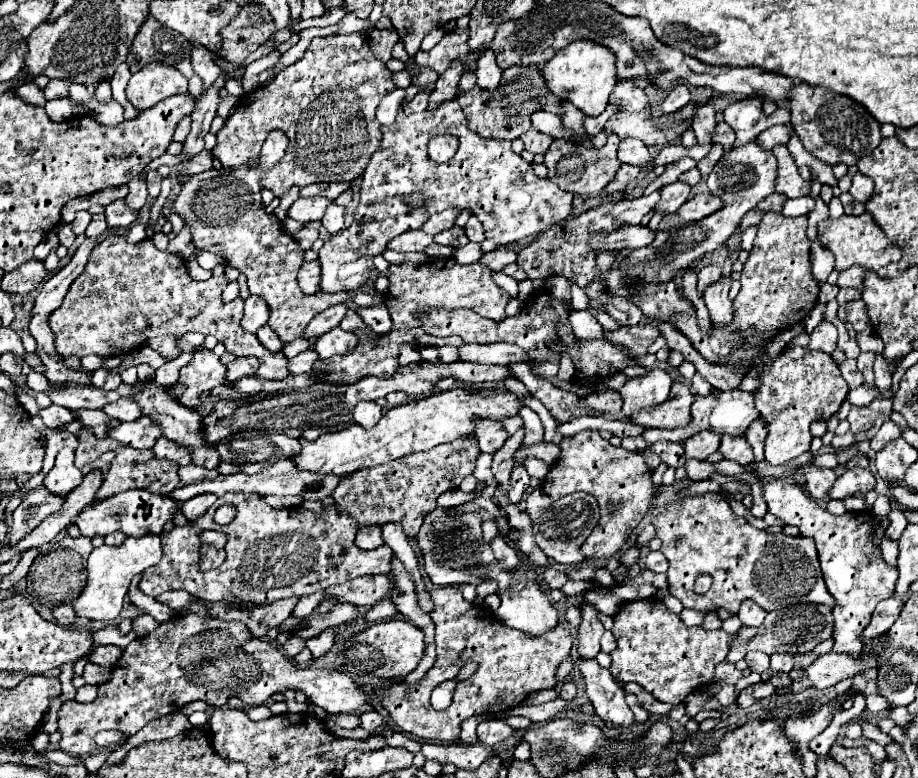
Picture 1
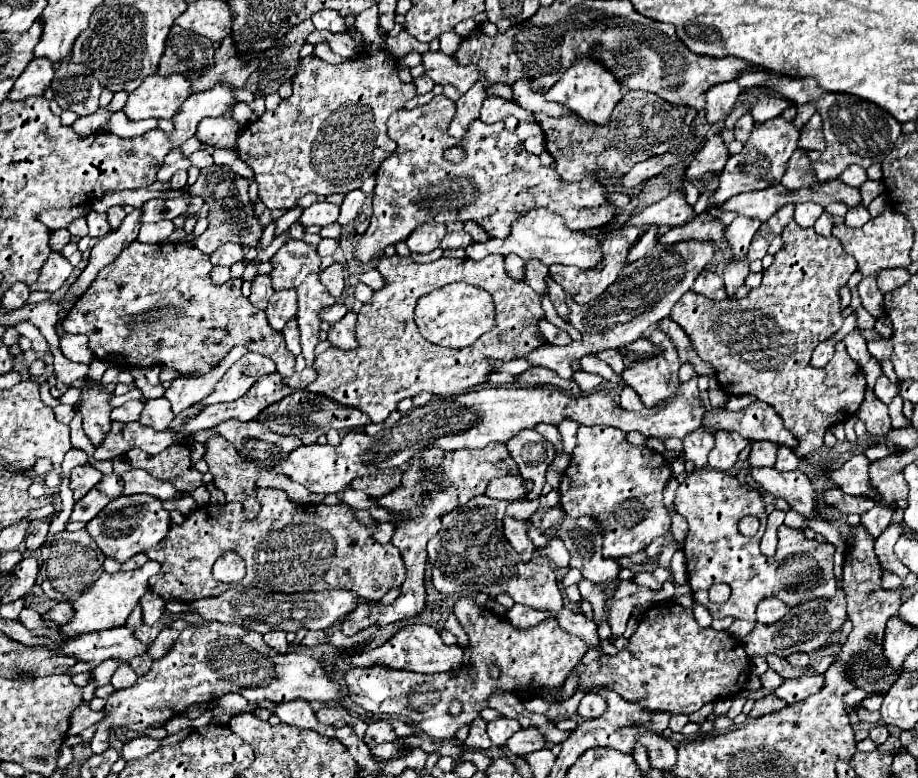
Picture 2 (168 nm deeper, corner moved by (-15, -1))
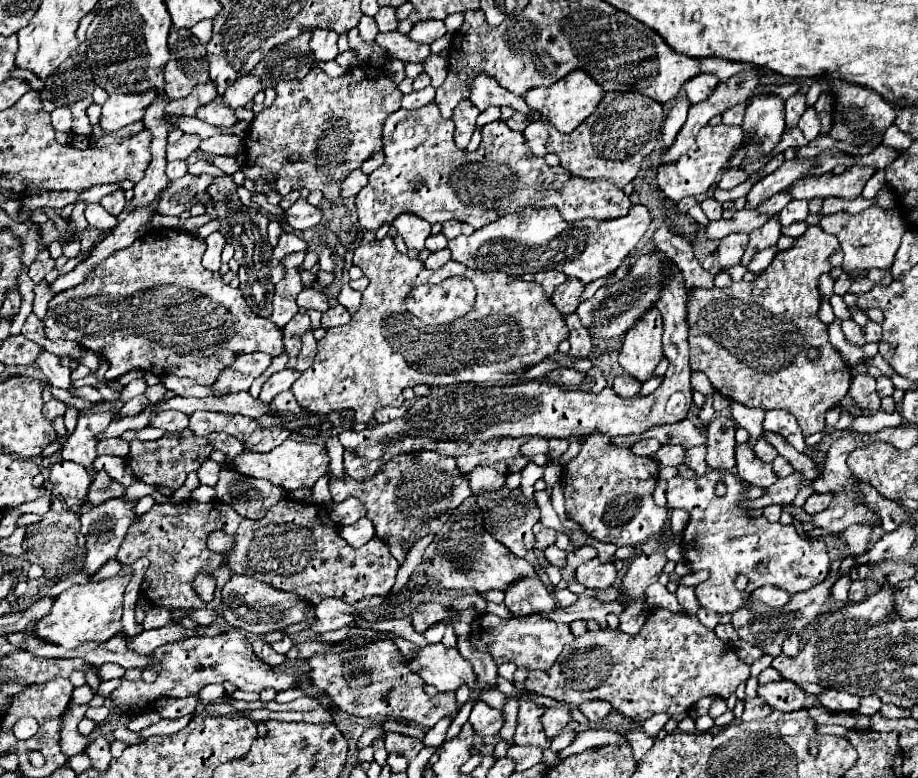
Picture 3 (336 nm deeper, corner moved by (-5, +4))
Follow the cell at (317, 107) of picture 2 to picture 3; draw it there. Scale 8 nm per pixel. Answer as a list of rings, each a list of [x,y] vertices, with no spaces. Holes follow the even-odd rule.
[[[313,66],[303,80],[279,82],[275,84],[275,90],[277,90],[275,102],[253,118],[251,130],[243,138],[243,146],[245,146],[243,154],[247,164],[277,174],[275,182],[269,182],[265,178],[255,180],[255,190],[267,194],[273,188],[281,196],[285,196],[291,190],[307,188],[307,190],[321,190],[329,200],[339,196],[341,182],[349,176],[349,172],[361,168],[361,164],[367,158],[383,150],[381,126],[391,112],[401,108],[401,98],[403,98],[397,84],[391,78],[387,78],[379,68],[373,66],[355,66],[339,78],[331,78],[321,68]],[[293,152],[299,154],[299,160],[289,160],[289,154]]]

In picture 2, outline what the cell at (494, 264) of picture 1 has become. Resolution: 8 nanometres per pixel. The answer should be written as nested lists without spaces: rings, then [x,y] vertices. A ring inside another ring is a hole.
[[[533,259],[525,263],[525,283],[529,283],[533,289],[537,289],[539,295],[547,295],[547,277],[549,277],[549,267],[543,265],[541,261]]]

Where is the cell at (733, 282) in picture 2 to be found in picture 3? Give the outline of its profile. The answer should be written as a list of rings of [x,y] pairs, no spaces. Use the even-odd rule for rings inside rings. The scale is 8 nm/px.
[[[729,234],[727,238],[719,242],[715,256],[717,256],[717,264],[721,270],[729,270],[741,262],[747,240],[749,240],[747,234]]]

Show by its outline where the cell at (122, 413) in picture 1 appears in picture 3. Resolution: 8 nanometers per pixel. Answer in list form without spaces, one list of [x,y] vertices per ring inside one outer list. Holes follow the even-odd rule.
[[[163,410],[163,412],[155,412],[155,416],[151,418],[153,428],[165,428],[167,432],[181,432],[183,428],[187,428],[187,420],[189,416],[177,410]]]

